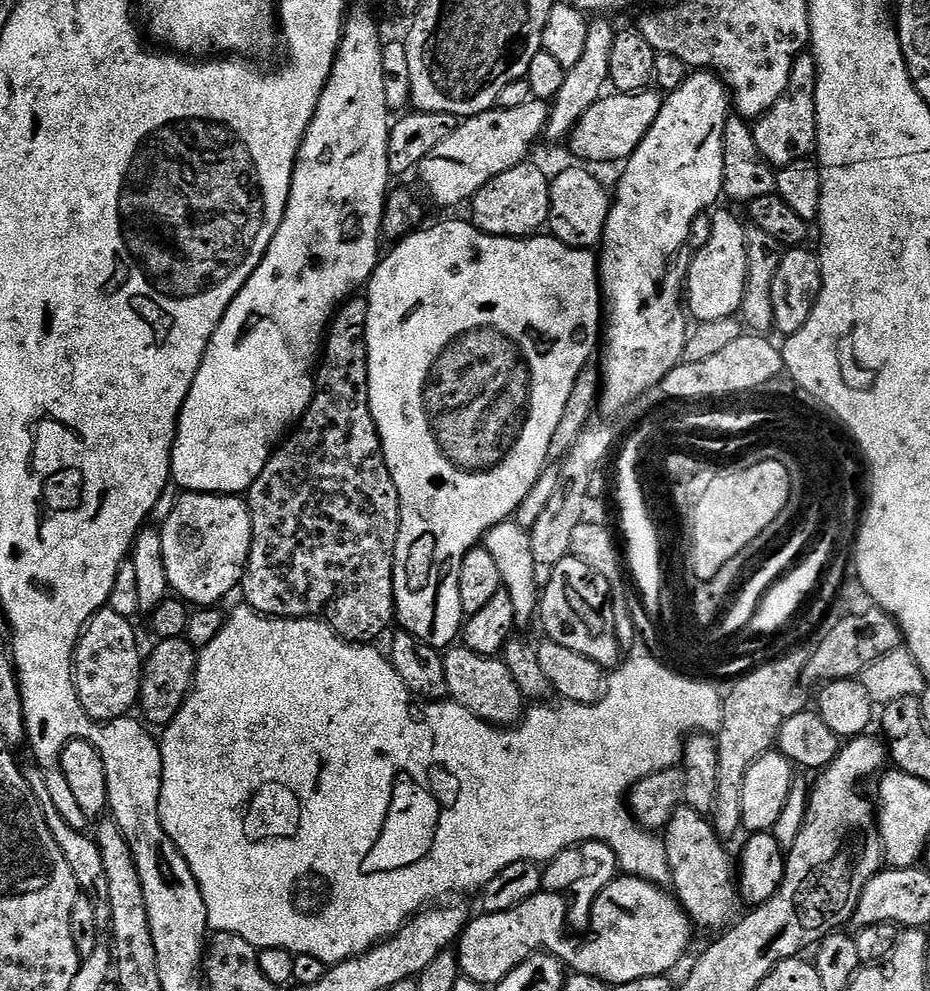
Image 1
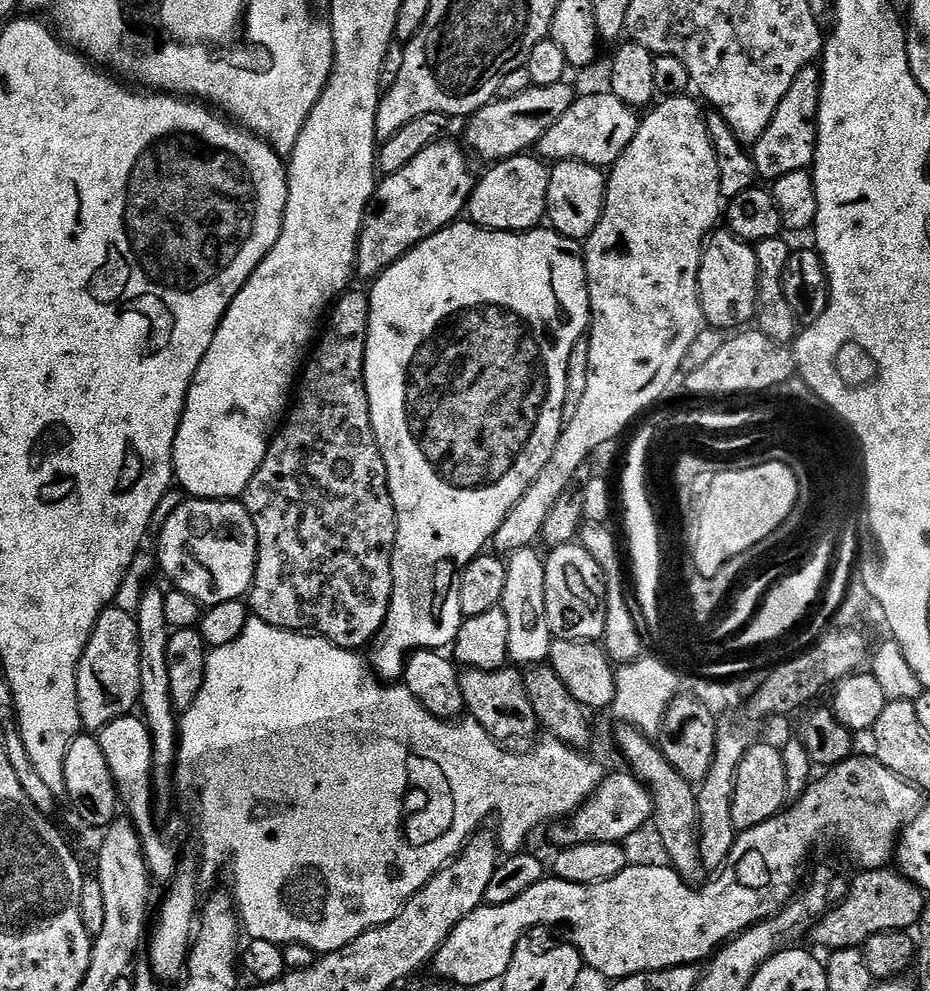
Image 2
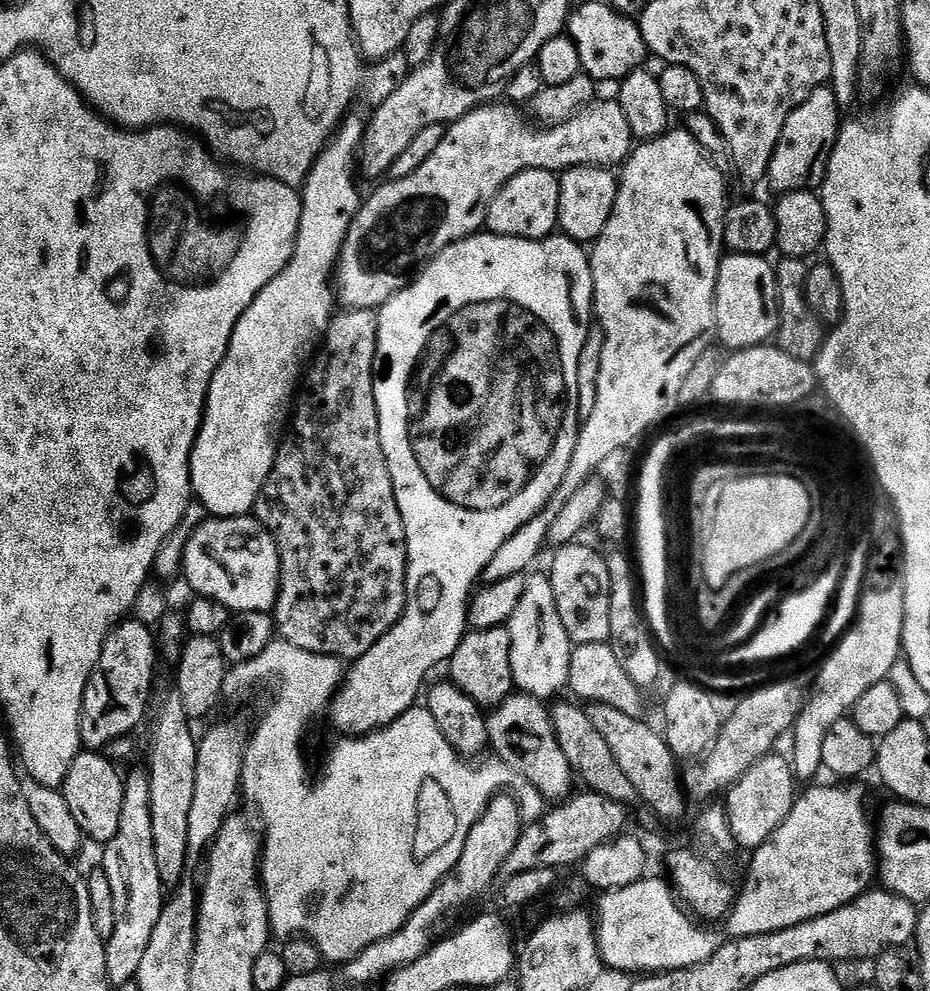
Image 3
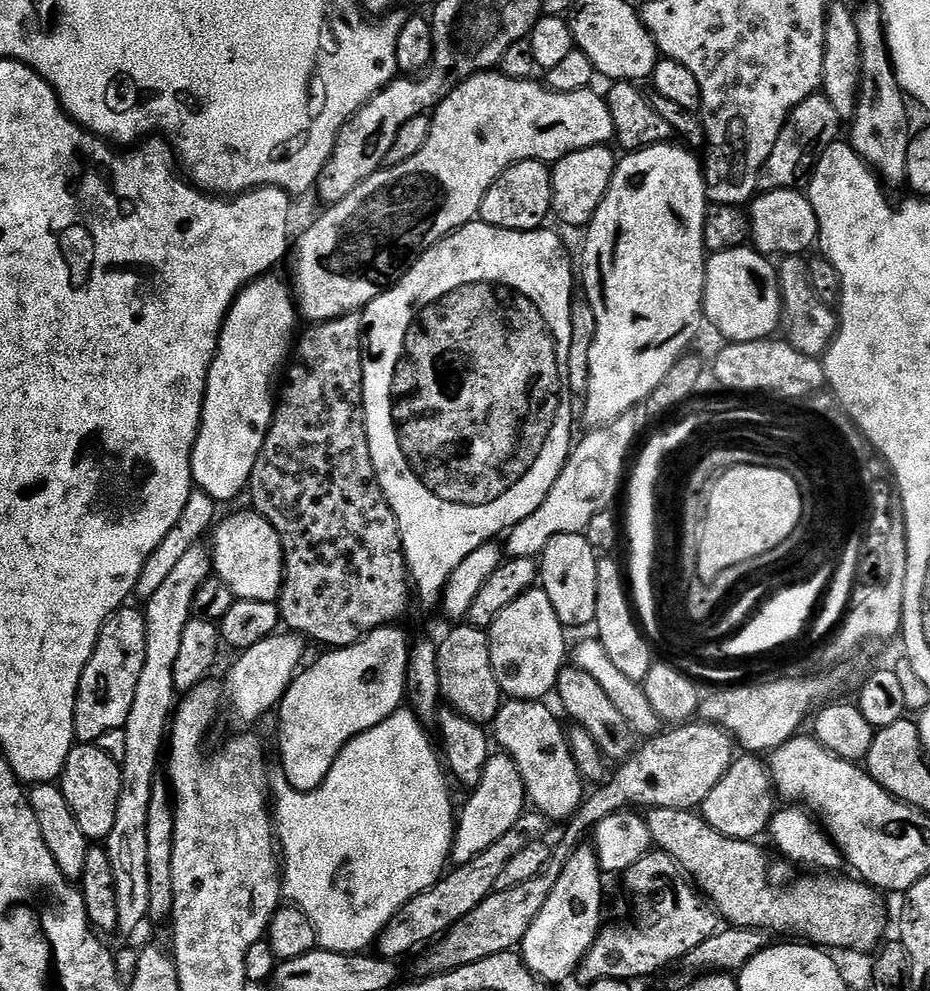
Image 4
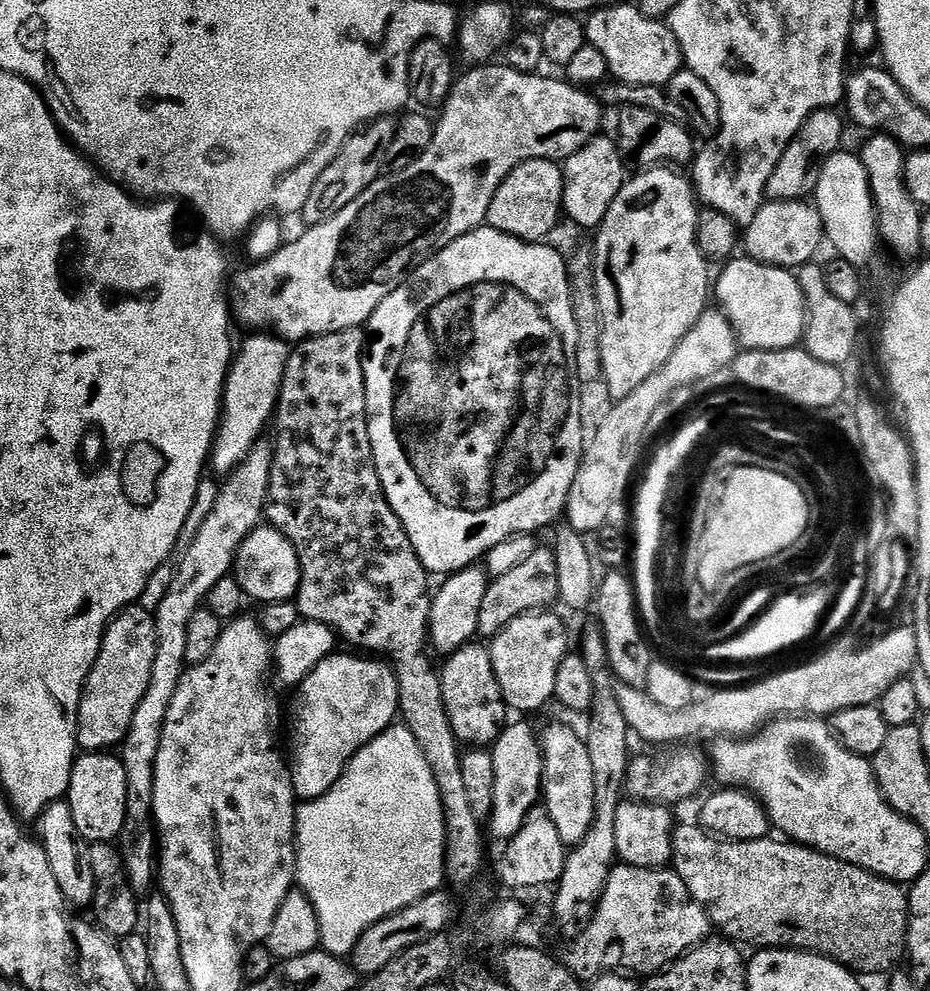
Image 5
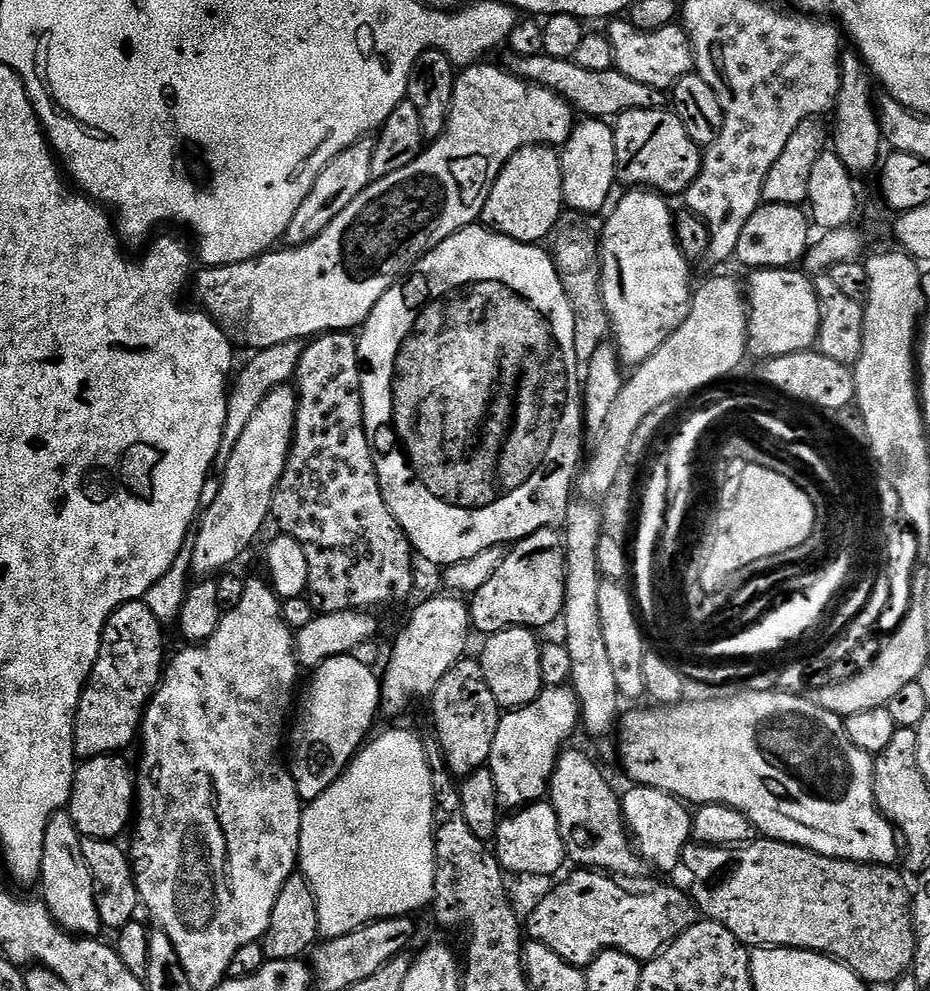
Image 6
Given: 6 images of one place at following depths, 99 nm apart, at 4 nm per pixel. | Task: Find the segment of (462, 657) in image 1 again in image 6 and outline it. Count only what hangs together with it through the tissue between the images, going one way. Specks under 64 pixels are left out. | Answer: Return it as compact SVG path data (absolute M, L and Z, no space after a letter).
M561 751L550 785L550 803L558 814L558 826L562 830L562 842L567 859L581 869L599 870L616 878L638 875L643 868L646 868L646 864L638 855L628 826L624 823L621 797L618 792L616 796L615 790L608 785L607 778L600 773L599 766L586 753L568 751Z

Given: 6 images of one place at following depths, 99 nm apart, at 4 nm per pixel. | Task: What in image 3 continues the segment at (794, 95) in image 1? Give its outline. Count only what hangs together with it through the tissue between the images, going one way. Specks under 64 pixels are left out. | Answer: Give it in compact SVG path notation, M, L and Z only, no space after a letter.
M815 85L808 93L806 102L802 103L784 120L784 128L779 134L771 158L768 160L766 177L779 190L795 190L803 187L807 181L814 162L822 148L831 145L839 132L842 115L838 112L838 100L829 85Z

